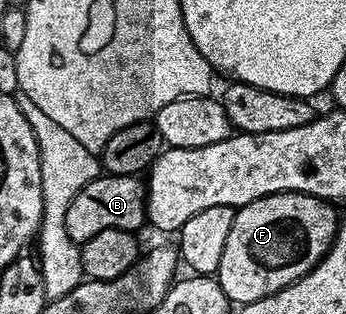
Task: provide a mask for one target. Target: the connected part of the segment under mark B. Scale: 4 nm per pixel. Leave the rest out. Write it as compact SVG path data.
M106 174L93 178L76 192L68 205L64 228L68 230L68 236L74 243L81 244L92 240L96 232L104 232L108 228L138 232L147 222L146 187L143 179L132 174Z

